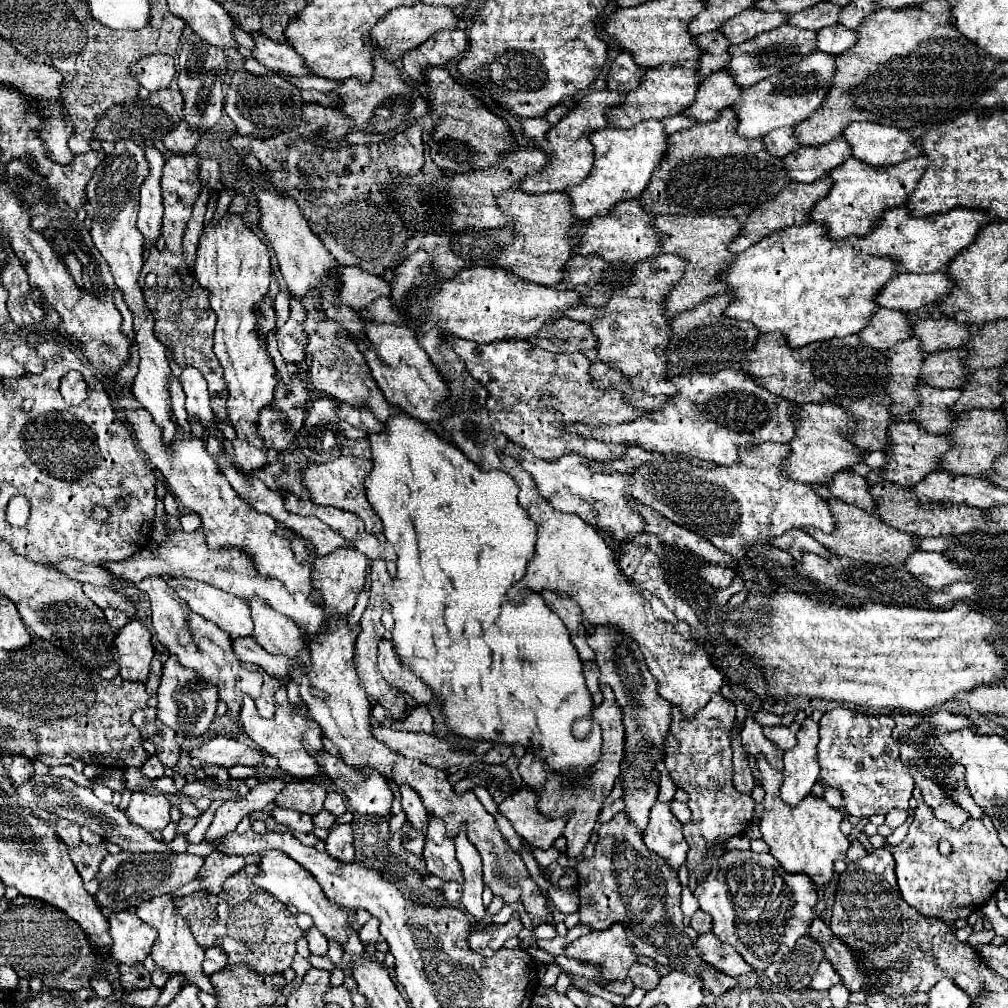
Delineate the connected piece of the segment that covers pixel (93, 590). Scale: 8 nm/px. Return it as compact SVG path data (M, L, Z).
M83 585L83 591L85 595L101 609L105 607L113 607L113 609L119 609L123 611L129 619L137 617L137 603L117 591L111 591L111 589L103 589L103 587L93 587L93 585Z

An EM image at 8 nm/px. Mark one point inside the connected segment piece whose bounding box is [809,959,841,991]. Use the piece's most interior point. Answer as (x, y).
(825, 977)

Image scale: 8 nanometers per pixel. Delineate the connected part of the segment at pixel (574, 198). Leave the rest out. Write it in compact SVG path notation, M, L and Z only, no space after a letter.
M643 121L631 129L605 127L589 137L593 145L593 169L591 177L587 177L581 185L565 189L563 193L569 197L571 213L579 219L589 219L595 215L607 215L613 211L617 201L635 199L647 187L653 169L661 163L667 149L667 133L661 121Z

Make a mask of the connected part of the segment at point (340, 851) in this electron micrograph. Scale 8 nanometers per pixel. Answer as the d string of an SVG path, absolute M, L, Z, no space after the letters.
M333 825L325 841L325 851L337 861L353 861L353 827Z

